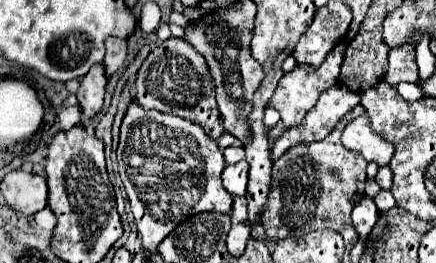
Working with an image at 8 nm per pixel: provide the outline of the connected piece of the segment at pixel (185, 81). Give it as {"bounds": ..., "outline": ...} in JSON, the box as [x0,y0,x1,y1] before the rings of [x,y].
{"bounds":[136,37,224,139],"outline":[[[170,37],[146,57],[138,71],[136,91],[136,101],[144,109],[156,109],[162,113],[172,113],[190,119],[192,123],[202,125],[210,139],[218,139],[224,133],[220,111],[214,99],[214,81],[210,77],[208,65],[204,57],[184,39]]]}

